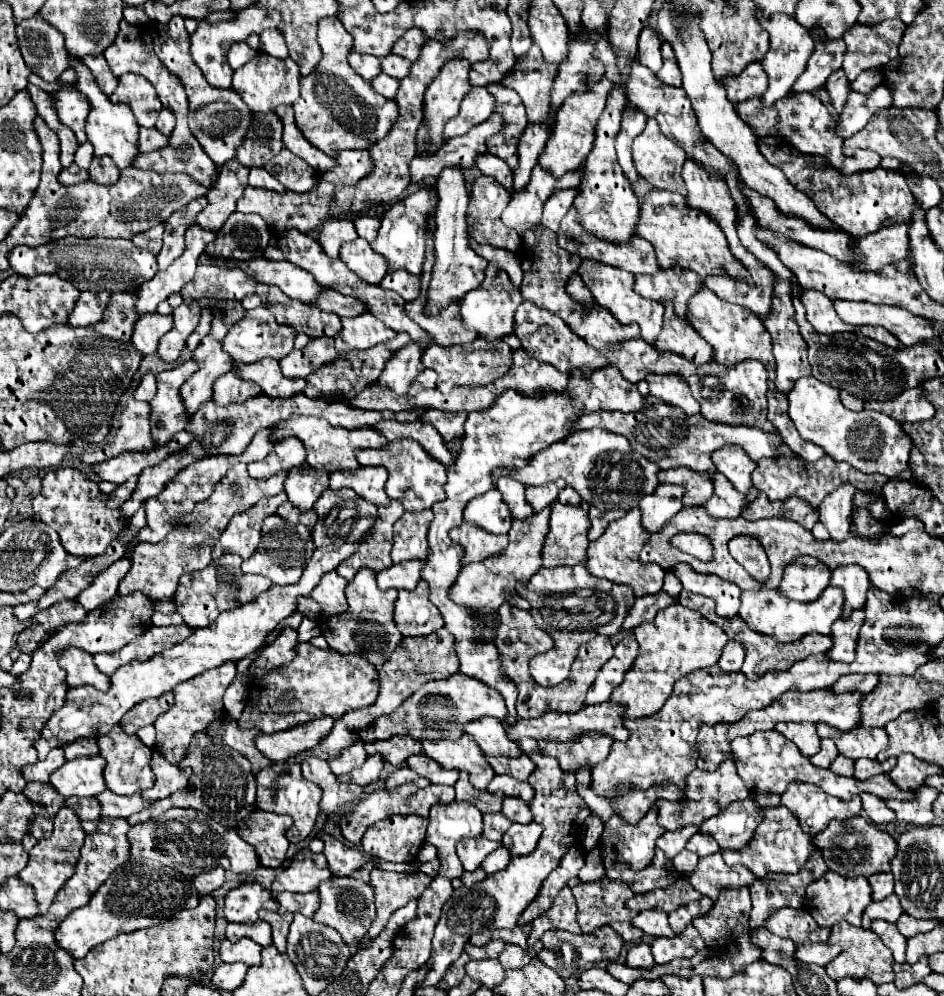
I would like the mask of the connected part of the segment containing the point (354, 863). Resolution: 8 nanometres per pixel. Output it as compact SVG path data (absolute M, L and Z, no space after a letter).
M319 832L317 838L321 838L325 842L323 854L327 856L329 870L333 872L333 876L351 876L355 870L359 870L359 868L363 868L367 864L378 867L381 862L379 858L343 846L343 842L339 842L337 838L333 838L333 836L325 834L325 832Z

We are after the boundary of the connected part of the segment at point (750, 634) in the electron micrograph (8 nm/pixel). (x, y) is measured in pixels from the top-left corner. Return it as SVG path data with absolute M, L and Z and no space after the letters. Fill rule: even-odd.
M723 618L721 620L721 628L725 630L725 634L729 636L729 640L735 640L739 644L743 644L745 648L745 662L743 662L743 668L741 672L749 678L749 680L755 680L755 678L761 678L765 672L771 672L771 670L789 670L795 662L803 660L803 658L809 658L813 654L821 654L821 652L827 652L833 642L831 642L831 636L825 636L825 634L807 634L807 638L801 638L799 642L789 642L789 644L783 644L783 642L777 642L775 638L771 636L763 636L763 634L755 634L753 630L749 630L749 626L739 618Z

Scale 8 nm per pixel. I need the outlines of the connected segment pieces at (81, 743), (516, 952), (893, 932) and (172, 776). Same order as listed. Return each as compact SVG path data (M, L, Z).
M79 738L73 744L67 744L63 752L65 752L65 760L75 760L81 756L95 756L95 752L99 754L97 738Z
M507 944L505 950L499 954L499 962L505 968L523 968L531 958L533 958L531 950L523 950L515 944Z
M875 920L871 924L871 930L883 940L883 944L887 948L891 948L895 962L905 962L905 946L907 946L907 938L903 938L903 934L899 934L897 926L885 920Z
M153 750L153 758L151 758L151 770L157 776L155 786L151 790L145 790L141 796L147 802L155 802L161 798L171 796L173 792L181 790L187 786L189 780L189 772L179 770L175 764L169 764L157 750Z

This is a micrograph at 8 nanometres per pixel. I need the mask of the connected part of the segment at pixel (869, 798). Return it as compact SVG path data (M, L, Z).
M861 794L863 800L863 810L867 812L867 816L875 822L875 824L889 824L895 820L895 812L885 804L885 800L881 800L879 796L873 794Z

